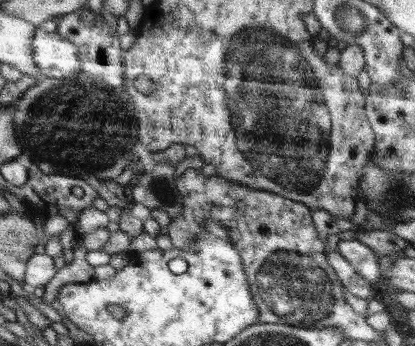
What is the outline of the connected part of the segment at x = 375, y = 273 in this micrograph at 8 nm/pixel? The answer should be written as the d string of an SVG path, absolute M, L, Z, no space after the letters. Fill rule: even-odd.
M355 239L339 241L336 251L347 260L358 275L370 284L379 282L381 278L380 261L378 254L366 244Z

